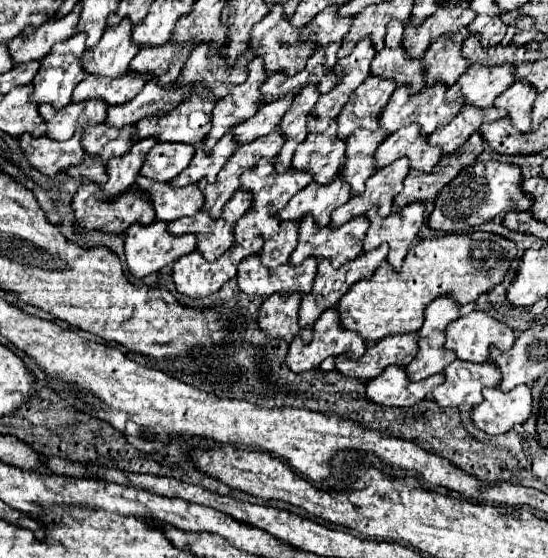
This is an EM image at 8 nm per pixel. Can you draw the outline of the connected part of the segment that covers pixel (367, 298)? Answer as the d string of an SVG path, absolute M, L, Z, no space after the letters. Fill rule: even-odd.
M486 231L446 233L422 239L410 247L400 271L392 271L390 263L384 261L372 277L348 289L348 295L344 295L338 303L342 325L346 329L360 331L368 343L400 331L418 331L424 323L424 311L432 299L452 295L462 305L476 301L482 293L492 291L494 285L504 279L516 259L516 253L516 241Z

